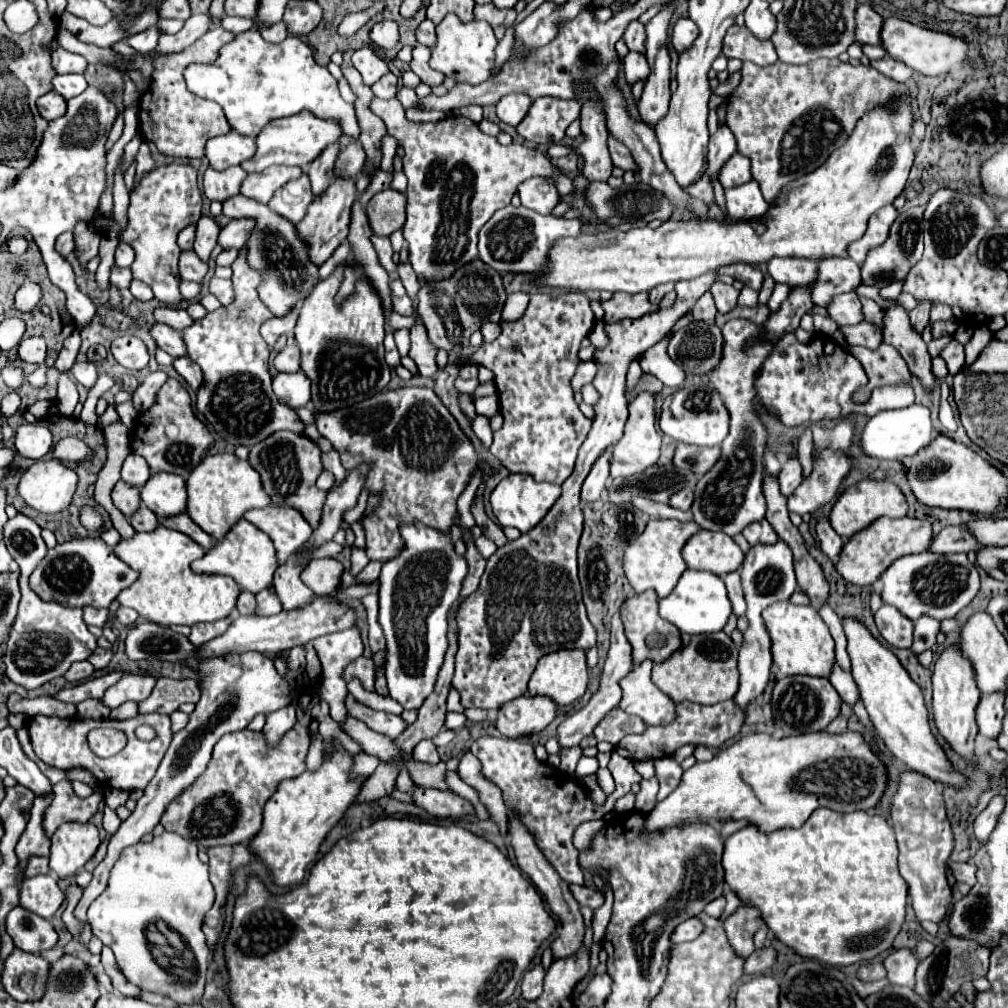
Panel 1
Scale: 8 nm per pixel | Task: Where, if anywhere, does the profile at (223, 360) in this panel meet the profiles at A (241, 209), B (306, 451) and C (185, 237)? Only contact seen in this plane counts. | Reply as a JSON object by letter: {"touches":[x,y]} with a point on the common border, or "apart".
{"A":{"touches":[259,284]},"B":{"touches":[273,433]},"C":"apart"}

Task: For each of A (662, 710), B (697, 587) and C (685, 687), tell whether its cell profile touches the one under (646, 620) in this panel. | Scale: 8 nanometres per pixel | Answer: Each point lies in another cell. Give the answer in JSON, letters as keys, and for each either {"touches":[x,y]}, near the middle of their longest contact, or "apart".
{"A":{"touches":[644,660]},"B":{"touches":[666,619]},"C":{"touches":[673,652]}}

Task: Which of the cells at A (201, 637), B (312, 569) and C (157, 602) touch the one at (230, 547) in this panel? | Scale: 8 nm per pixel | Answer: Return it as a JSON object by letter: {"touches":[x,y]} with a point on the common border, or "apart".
{"A":"apart","B":"apart","C":{"touches":[213,573]}}

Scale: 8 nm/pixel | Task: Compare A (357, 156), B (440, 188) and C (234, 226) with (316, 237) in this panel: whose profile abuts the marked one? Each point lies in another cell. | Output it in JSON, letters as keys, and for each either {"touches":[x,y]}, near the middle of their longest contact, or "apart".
{"A":{"touches":[345,177]},"B":"apart","C":"apart"}

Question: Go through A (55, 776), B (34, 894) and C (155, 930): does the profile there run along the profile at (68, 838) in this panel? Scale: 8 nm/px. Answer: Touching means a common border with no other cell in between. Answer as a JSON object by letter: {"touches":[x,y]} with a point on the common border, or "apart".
{"A":"apart","B":{"touches":[54,875]},"C":"apart"}

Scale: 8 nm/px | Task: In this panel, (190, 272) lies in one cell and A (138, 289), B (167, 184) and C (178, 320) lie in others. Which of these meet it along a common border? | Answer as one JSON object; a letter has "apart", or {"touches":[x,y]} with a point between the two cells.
{"A":"apart","B":{"touches":[178,266]},"C":"apart"}

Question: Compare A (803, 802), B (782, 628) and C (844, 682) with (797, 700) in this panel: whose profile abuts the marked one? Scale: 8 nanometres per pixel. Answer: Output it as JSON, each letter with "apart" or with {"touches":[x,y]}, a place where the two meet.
{"A":{"touches":[803,733]},"B":{"touches":[805,675]},"C":{"touches":[835,690]}}

